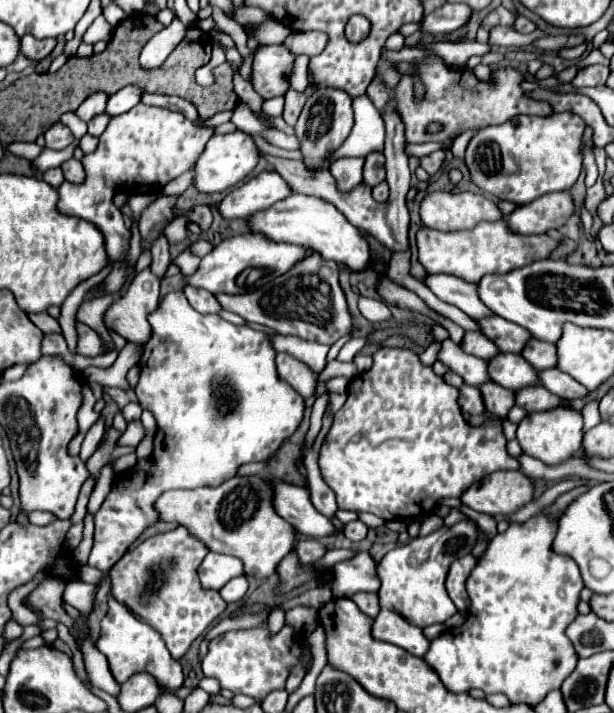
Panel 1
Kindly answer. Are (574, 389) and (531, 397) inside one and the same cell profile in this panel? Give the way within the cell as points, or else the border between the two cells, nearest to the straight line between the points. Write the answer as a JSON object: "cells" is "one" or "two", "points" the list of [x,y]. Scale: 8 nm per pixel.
{"cells":"two","points":[[538,386],[545,387],[545,389],[553,393],[553,395],[557,395],[557,397],[560,397],[562,400],[567,401]]}

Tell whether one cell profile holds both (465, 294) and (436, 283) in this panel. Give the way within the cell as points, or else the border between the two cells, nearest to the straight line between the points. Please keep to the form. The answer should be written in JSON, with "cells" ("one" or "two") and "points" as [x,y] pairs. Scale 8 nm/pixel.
{"cells":"one","points":[[465,290]]}

